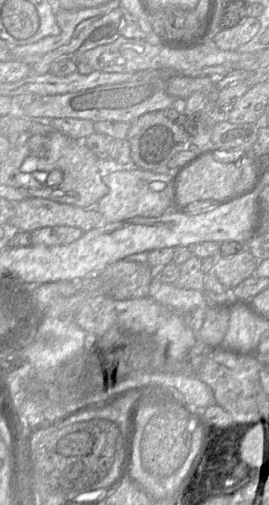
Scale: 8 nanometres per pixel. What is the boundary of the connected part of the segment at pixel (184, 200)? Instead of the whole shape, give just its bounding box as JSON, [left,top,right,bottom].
[176,156,242,206]

